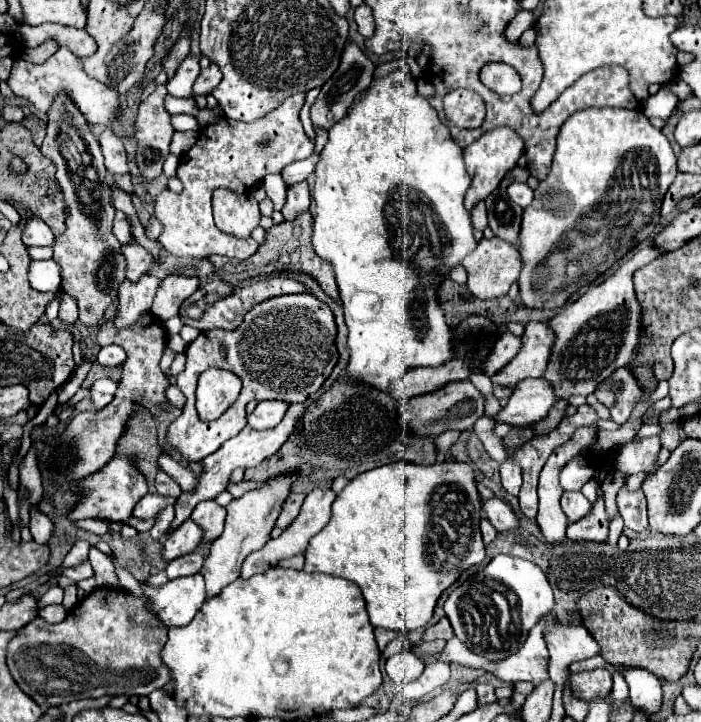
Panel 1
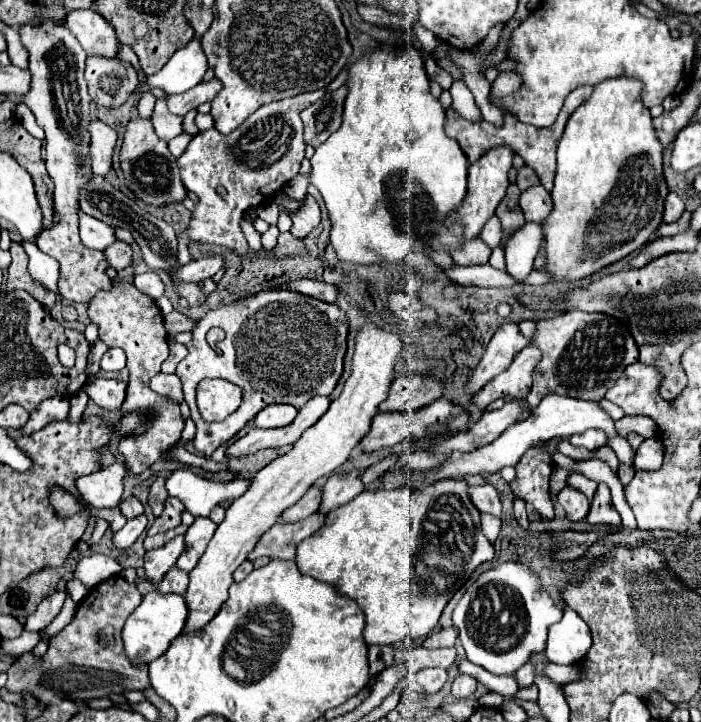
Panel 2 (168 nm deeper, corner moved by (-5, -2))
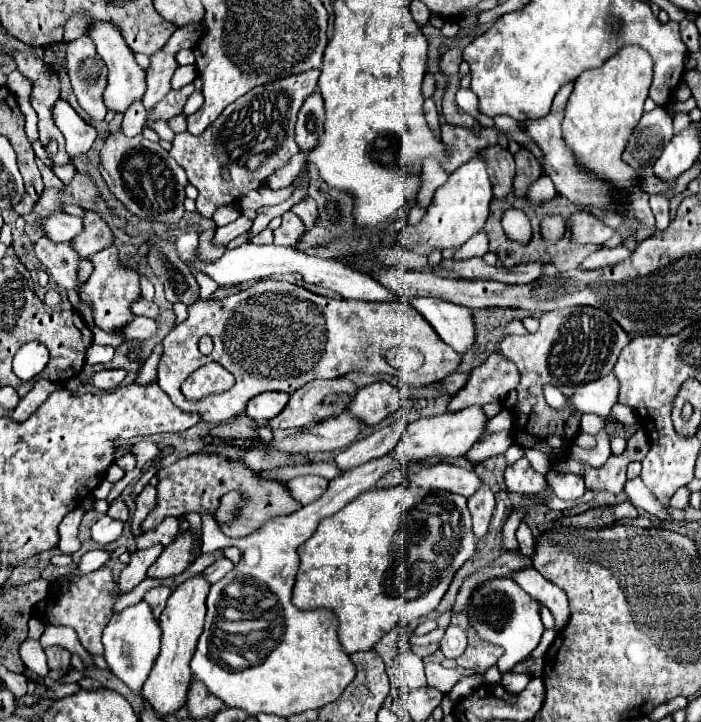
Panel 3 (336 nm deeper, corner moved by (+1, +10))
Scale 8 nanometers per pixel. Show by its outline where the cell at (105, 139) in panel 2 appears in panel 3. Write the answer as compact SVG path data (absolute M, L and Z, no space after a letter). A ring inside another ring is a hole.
M57 100L51 112L55 126L65 136L65 146L69 156L77 158L79 154L85 154L97 140L97 130L89 126L85 120L81 120L79 114L65 100Z

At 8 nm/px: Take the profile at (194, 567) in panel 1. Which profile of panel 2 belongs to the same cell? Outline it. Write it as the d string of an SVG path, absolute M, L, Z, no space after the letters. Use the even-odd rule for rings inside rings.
M173 566L165 576L163 580L159 582L159 590L161 592L179 592L183 594L187 590L187 584L189 584L189 572L185 570L179 570L177 566Z

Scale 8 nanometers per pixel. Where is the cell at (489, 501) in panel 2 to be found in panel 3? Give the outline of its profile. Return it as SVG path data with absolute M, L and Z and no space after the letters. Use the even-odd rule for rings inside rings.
M431 464L419 472L407 472L407 482L419 488L453 492L469 498L481 484L479 476L473 470L465 470L453 464Z

